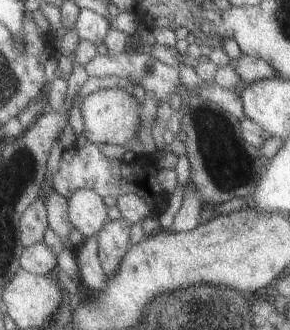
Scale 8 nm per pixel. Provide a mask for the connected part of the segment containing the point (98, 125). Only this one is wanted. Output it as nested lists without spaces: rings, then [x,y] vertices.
[[[107,88],[88,95],[81,107],[85,123],[85,135],[93,143],[107,143],[127,146],[127,143],[139,133],[141,127],[142,104],[129,91],[116,88]]]

